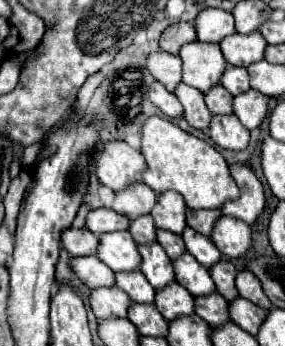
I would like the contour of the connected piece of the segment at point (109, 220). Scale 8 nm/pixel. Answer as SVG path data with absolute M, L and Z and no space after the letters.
M94 209L86 217L86 227L94 235L104 235L112 231L126 231L130 227L130 219L112 209Z

